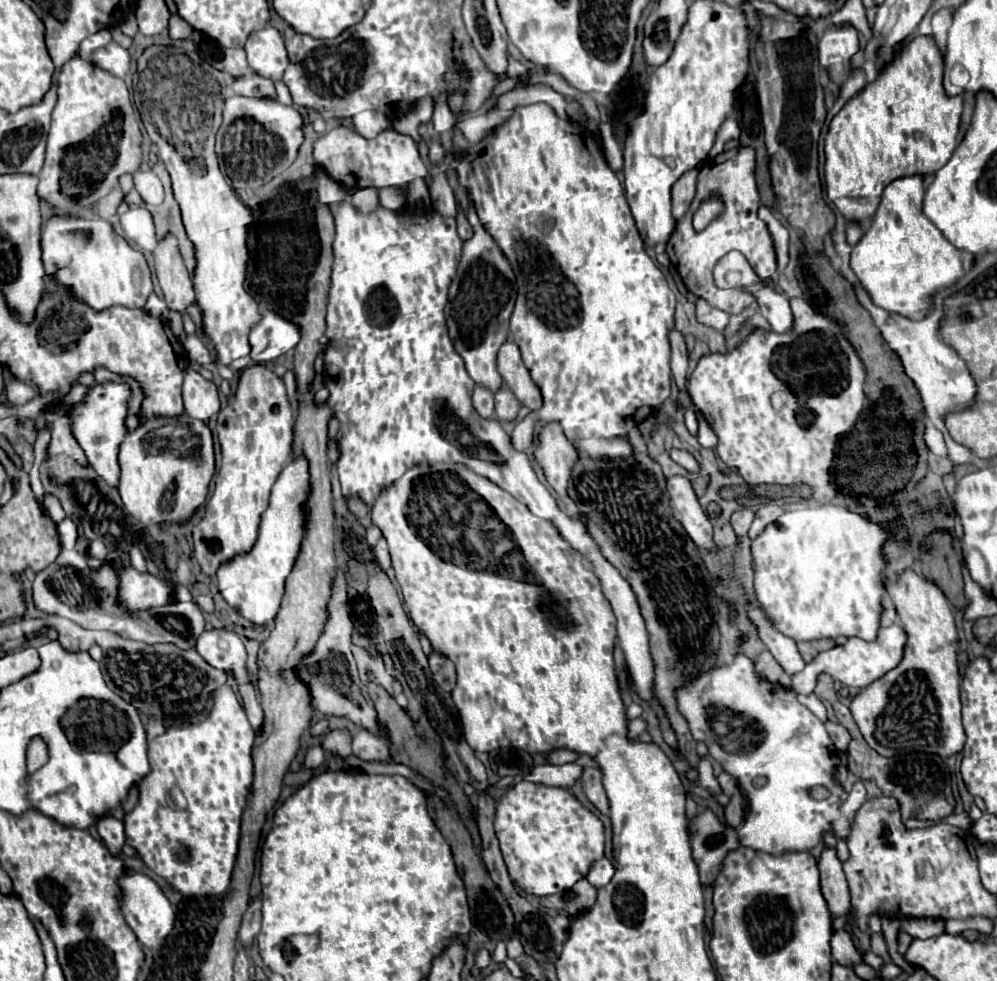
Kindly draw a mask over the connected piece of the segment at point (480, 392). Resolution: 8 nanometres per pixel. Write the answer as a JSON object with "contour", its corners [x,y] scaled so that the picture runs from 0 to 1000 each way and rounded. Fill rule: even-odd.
{"contour":[[[476,392],[476,397],[474,397],[474,415],[478,417],[478,421],[482,425],[492,425],[494,423],[494,401],[484,392]]]}

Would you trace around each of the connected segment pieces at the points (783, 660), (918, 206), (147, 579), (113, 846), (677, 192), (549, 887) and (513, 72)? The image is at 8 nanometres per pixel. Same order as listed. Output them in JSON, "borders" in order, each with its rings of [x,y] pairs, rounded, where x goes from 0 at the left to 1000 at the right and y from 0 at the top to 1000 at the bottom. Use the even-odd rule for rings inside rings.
{"borders":[[[[751,619],[751,629],[761,639],[761,647],[765,651],[765,655],[769,657],[769,662],[773,664],[777,674],[785,680],[785,684],[791,688],[801,686],[807,680],[807,674],[803,672],[803,668],[799,664],[799,655],[793,649],[779,643],[761,619]]],[[[902,180],[894,185],[864,246],[854,256],[854,274],[872,297],[878,311],[900,317],[912,325],[926,325],[936,299],[954,293],[966,282],[966,258],[926,219],[926,180]]],[[[135,578],[119,580],[119,609],[129,623],[161,619],[176,613],[174,598],[168,590],[139,584]]],[[[101,833],[97,837],[97,847],[105,859],[105,863],[113,870],[119,872],[121,863],[125,861],[125,849],[123,849],[123,839],[115,833]]],[[[693,172],[693,174],[685,176],[685,178],[677,185],[677,189],[673,191],[673,205],[675,205],[673,217],[675,217],[675,221],[677,221],[679,225],[687,219],[687,215],[691,213],[691,209],[693,209],[693,205],[695,205],[695,201],[697,201],[699,176],[701,176],[699,172]]],[[[521,796],[498,819],[496,849],[509,888],[527,910],[555,912],[573,906],[605,874],[605,839],[563,802]]],[[[511,56],[511,68],[507,72],[507,78],[527,78],[527,76],[529,76],[529,68]]]]}

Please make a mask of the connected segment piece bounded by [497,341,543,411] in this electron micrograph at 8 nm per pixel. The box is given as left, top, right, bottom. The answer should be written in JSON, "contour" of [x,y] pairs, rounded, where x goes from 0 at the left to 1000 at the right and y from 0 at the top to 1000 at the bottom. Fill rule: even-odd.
{"contour":[[[509,348],[503,352],[498,362],[498,376],[507,388],[507,392],[517,401],[517,405],[529,415],[529,417],[541,417],[545,413],[543,401],[539,392],[533,388],[533,382],[529,380],[521,354],[515,348]]]}

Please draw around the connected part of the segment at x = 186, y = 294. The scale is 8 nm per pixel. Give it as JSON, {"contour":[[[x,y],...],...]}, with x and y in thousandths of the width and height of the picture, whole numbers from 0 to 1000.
{"contour":[[[168,238],[161,242],[159,250],[153,256],[155,276],[159,282],[159,291],[163,295],[165,307],[172,317],[184,317],[186,313],[196,309],[196,297],[192,295],[192,282],[180,258],[178,242]]]}

